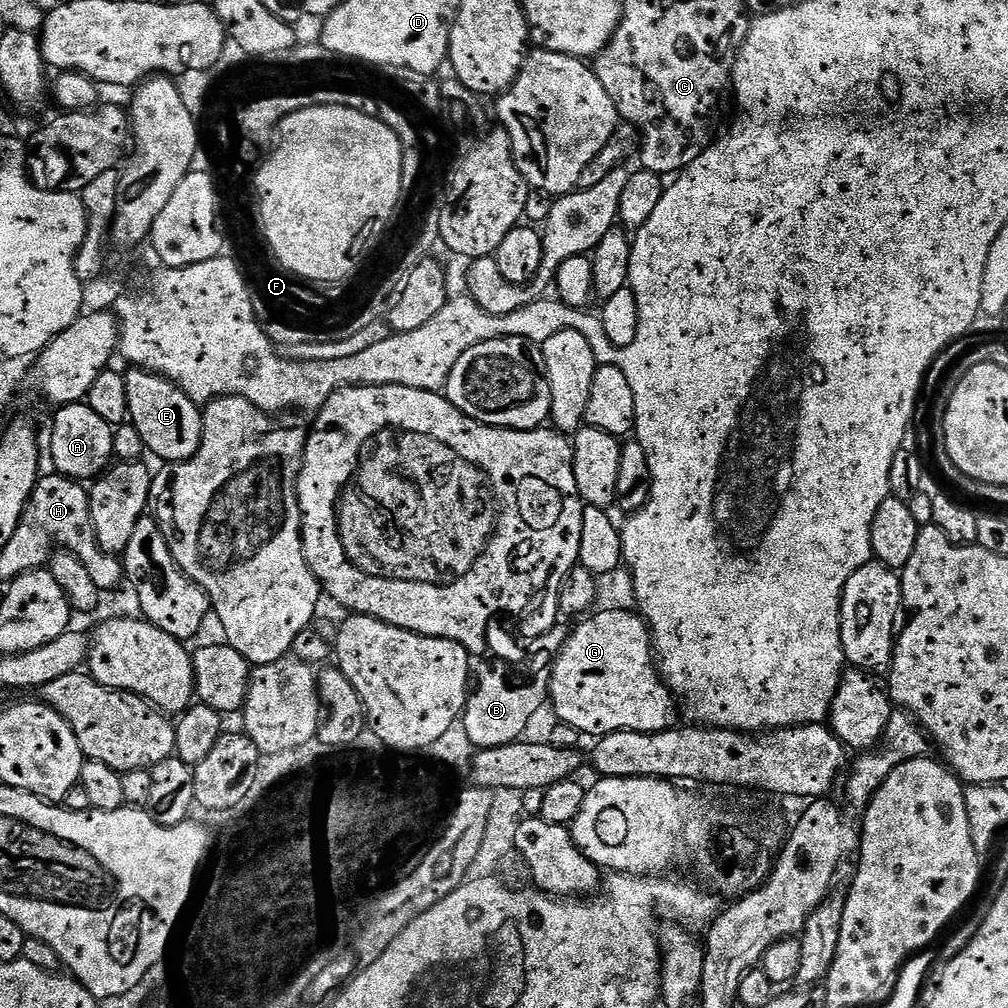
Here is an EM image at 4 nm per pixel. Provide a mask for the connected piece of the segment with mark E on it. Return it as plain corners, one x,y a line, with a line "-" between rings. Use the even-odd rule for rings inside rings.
133,367
131,371
124,376
128,420
136,427
138,434
142,434
145,449
149,453
153,452
160,462
194,458
194,454
198,454
204,433
201,405
195,404
177,384
171,384
157,372
146,372
137,367

